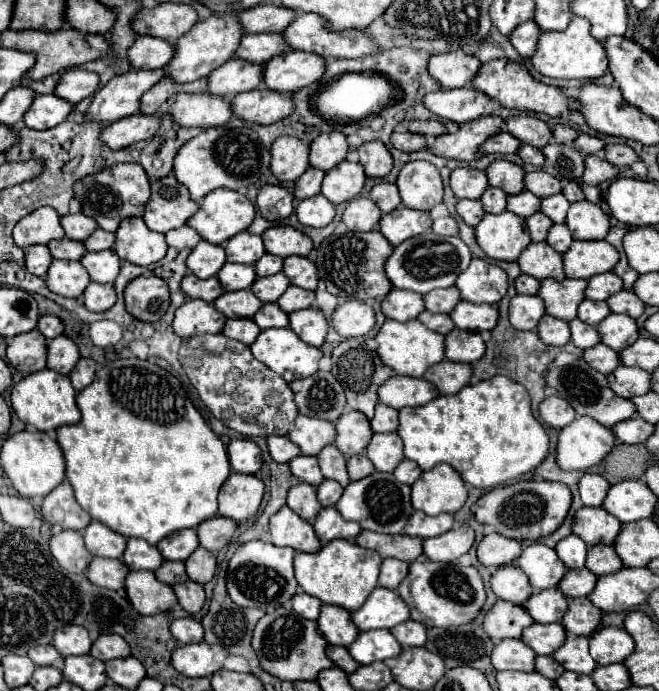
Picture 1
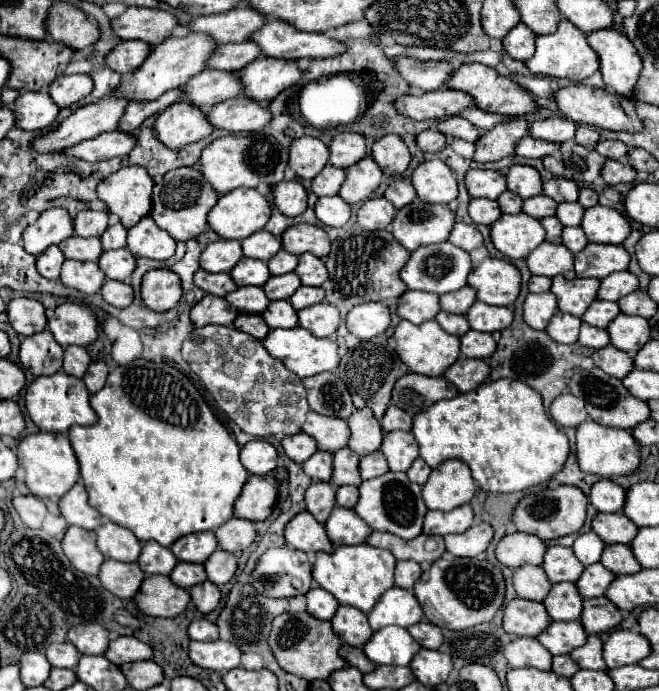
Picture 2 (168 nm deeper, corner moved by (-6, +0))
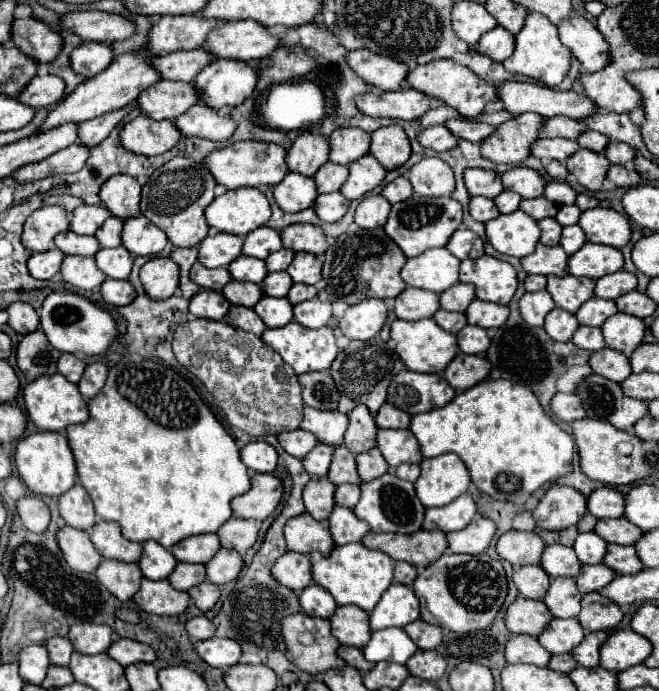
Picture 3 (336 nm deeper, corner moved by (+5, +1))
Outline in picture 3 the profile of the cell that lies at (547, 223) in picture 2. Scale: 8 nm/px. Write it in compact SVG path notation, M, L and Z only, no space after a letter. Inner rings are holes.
M542 219L542 221L538 221L538 225L542 229L540 243L544 243L544 245L558 245L560 243L562 227L558 225L556 219Z

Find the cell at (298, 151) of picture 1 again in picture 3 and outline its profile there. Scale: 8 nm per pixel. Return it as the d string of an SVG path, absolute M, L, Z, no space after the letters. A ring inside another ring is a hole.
M302 133L290 147L286 155L286 163L290 171L302 173L306 177L314 177L316 171L328 163L328 153L330 153L330 143L322 135L314 133Z

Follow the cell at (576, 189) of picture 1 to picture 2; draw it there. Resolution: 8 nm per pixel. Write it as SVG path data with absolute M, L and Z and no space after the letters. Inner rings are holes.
M581 188L579 190L579 204L583 206L583 208L589 208L589 206L595 206L597 204L597 192L593 192L591 188Z

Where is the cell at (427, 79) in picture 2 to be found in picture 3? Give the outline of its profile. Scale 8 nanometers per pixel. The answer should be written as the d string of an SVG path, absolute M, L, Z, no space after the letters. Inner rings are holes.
M368 49L350 51L346 55L346 63L362 81L382 91L402 89L404 77L408 75L408 69L400 65L400 61L392 61L384 55L374 55Z

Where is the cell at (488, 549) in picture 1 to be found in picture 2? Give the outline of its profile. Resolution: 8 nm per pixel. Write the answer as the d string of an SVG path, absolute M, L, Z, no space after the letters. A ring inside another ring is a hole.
M513 532L513 534L505 534L499 540L495 548L495 558L509 568L519 568L523 564L539 566L543 562L545 550L547 546L535 534Z

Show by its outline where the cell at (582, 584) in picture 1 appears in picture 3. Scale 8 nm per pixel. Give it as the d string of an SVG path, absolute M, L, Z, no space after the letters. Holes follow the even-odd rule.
M604 563L598 565L582 565L580 575L576 577L580 593L590 593L590 591L600 591L604 585L608 585L614 579L614 571L606 567Z

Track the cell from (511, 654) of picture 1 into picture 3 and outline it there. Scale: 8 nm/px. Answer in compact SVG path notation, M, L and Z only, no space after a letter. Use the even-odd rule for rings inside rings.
M512 635L506 645L506 661L520 663L512 659L524 659L522 663L534 663L536 667L548 667L552 653L548 653L536 637L532 635Z

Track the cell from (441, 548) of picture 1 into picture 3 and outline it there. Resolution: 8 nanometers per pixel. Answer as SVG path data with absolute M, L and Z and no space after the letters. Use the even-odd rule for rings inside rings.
M476 515L466 529L448 533L448 545L452 553L478 555L490 545L494 533L496 533L496 523L492 519Z

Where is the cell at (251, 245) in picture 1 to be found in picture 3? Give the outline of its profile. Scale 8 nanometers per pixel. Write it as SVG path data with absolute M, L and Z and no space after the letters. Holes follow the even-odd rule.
M258 227L252 233L246 235L242 253L256 257L256 259L266 259L270 253L278 251L282 247L280 233L272 227Z

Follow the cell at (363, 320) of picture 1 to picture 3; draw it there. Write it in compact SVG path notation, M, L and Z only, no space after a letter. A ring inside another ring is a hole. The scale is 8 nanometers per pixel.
M364 299L344 313L340 319L340 329L348 339L368 341L372 339L386 323L388 309L382 299Z

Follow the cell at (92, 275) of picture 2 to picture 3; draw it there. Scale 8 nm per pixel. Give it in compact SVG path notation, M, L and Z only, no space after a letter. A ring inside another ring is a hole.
M80 255L64 257L60 275L64 277L64 281L84 291L98 289L106 279L106 273L98 269L94 257L80 257Z

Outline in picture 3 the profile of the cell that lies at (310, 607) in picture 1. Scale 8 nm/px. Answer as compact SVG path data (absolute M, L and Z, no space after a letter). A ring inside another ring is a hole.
M312 583L300 593L300 605L302 611L312 617L328 619L336 611L336 601L332 601L332 595L326 589L320 589L320 585Z

